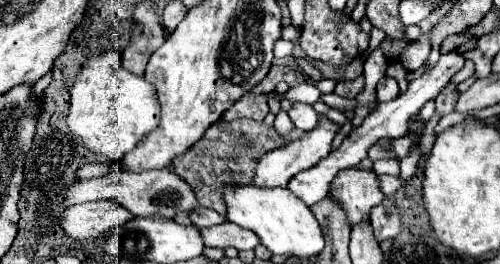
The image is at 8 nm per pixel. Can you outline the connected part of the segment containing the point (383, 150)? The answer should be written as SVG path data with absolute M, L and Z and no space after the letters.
M388 138L376 142L372 148L369 148L368 156L370 156L370 160L378 160L378 158L392 158L392 160L398 160L396 152L392 150L392 140L388 140Z

